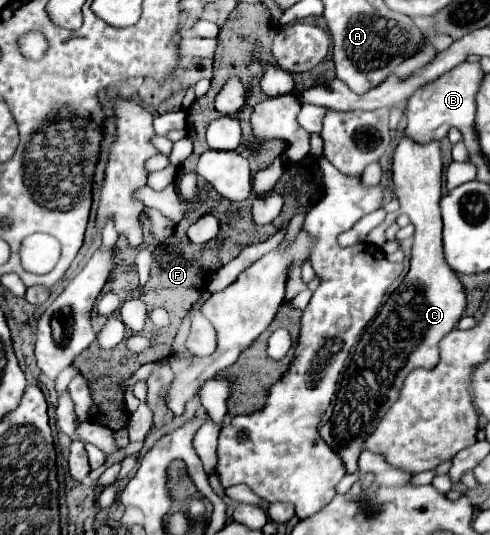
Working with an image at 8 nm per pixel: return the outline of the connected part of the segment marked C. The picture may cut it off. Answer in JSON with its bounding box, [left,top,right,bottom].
[319,132,467,474]

